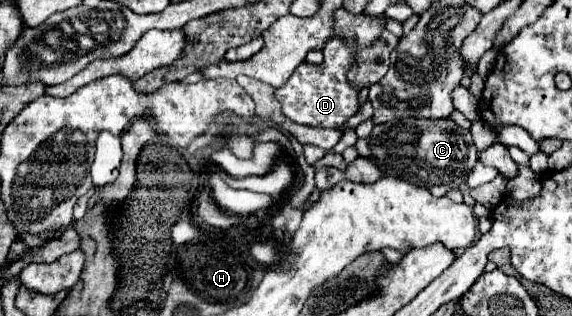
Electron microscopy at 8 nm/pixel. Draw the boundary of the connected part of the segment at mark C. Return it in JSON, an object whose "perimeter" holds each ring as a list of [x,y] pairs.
{"perimeter":[[[402,118],[396,122],[384,122],[382,126],[374,126],[372,134],[368,138],[362,138],[356,142],[358,154],[368,158],[370,162],[374,162],[380,172],[384,176],[396,176],[402,178],[406,182],[412,182],[420,188],[430,190],[434,196],[444,196],[448,190],[452,188],[460,188],[470,170],[474,168],[474,164],[478,162],[478,150],[472,142],[472,134],[468,128],[458,126],[452,118],[440,118],[440,120],[432,120],[432,118]]]}

